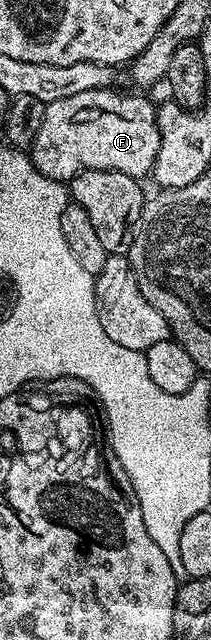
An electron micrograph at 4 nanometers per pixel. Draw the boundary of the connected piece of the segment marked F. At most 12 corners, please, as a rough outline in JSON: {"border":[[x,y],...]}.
{"border":[[116,88],[48,102],[28,150],[62,183],[145,179],[158,106]]}

